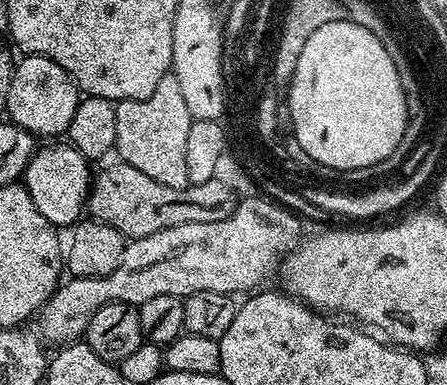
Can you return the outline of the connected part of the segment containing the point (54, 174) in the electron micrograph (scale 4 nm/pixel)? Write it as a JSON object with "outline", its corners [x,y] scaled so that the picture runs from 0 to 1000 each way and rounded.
{"outline":[[[101,371],[101,377],[76,395],[74,408],[65,418],[65,431],[56,436],[51,452],[51,478],[56,491],[69,506],[69,517],[78,517],[78,538],[87,538],[96,564],[112,574],[114,582],[130,590],[161,590],[183,571],[186,556],[195,543],[199,519],[199,483],[204,478],[204,421],[199,410],[186,405],[177,390],[152,371]]]}

